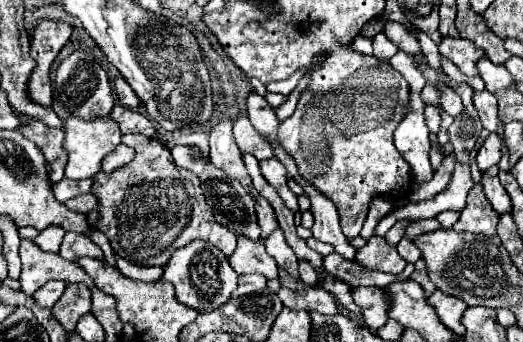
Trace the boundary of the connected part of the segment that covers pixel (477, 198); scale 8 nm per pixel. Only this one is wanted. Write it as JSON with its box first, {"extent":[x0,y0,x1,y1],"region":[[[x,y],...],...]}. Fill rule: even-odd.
{"extent":[453,184,499,236],"region":[[[475,184],[469,190],[467,206],[461,210],[461,218],[455,222],[453,230],[493,236],[497,232],[497,222],[499,222],[499,214],[491,208],[489,200],[483,194],[481,184]]]}

